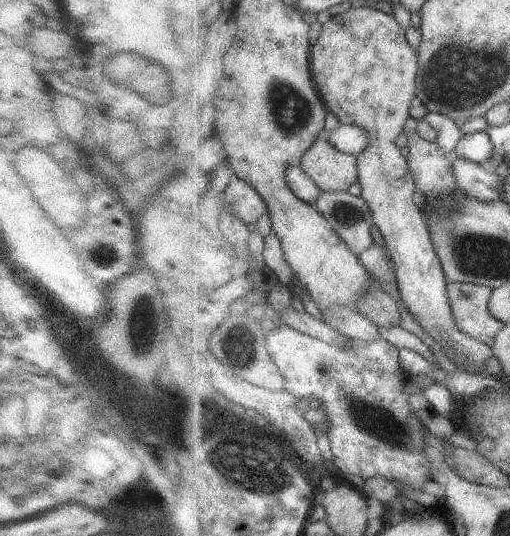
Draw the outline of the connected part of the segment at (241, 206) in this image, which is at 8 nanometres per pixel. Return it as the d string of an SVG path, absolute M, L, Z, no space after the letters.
M229 178L224 192L224 204L232 215L240 216L248 225L269 214L268 204L261 193L246 180Z

